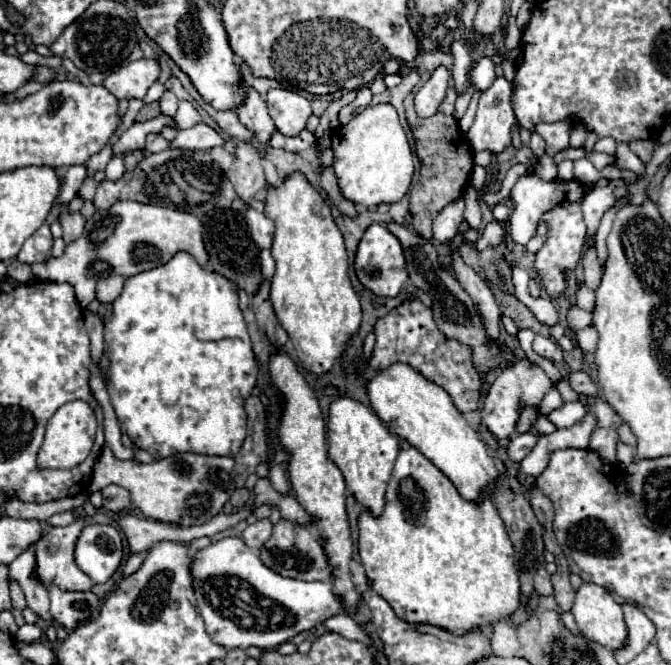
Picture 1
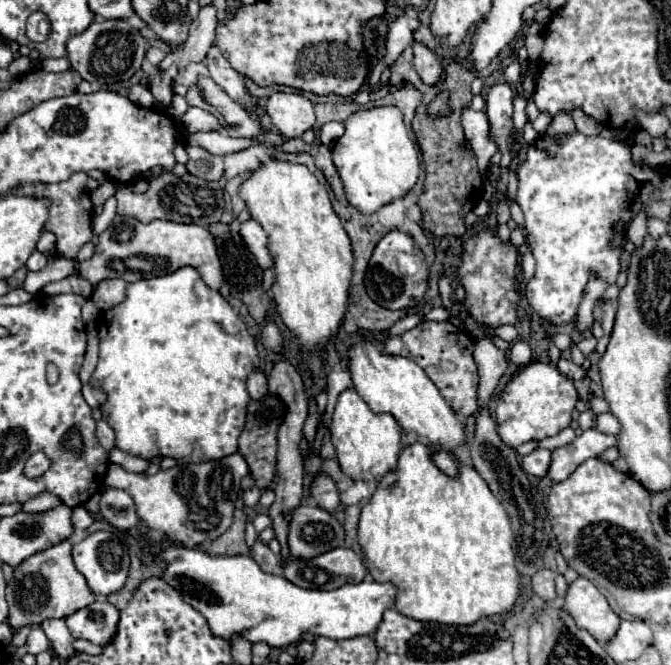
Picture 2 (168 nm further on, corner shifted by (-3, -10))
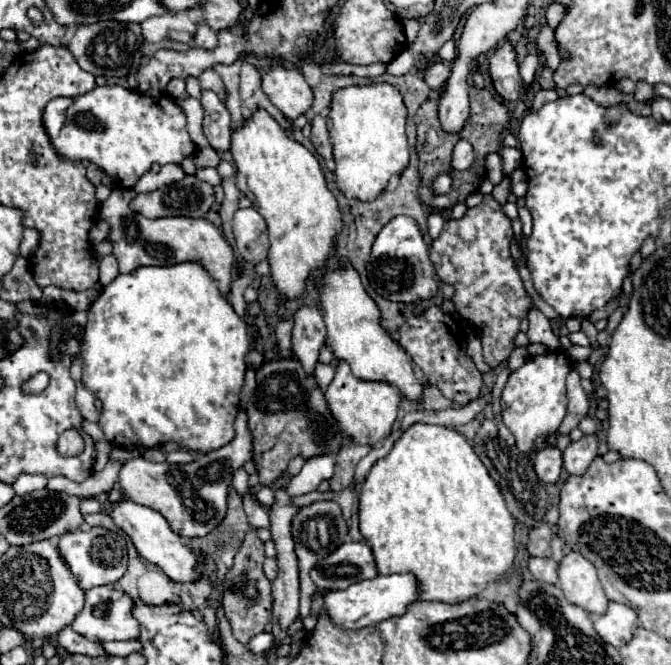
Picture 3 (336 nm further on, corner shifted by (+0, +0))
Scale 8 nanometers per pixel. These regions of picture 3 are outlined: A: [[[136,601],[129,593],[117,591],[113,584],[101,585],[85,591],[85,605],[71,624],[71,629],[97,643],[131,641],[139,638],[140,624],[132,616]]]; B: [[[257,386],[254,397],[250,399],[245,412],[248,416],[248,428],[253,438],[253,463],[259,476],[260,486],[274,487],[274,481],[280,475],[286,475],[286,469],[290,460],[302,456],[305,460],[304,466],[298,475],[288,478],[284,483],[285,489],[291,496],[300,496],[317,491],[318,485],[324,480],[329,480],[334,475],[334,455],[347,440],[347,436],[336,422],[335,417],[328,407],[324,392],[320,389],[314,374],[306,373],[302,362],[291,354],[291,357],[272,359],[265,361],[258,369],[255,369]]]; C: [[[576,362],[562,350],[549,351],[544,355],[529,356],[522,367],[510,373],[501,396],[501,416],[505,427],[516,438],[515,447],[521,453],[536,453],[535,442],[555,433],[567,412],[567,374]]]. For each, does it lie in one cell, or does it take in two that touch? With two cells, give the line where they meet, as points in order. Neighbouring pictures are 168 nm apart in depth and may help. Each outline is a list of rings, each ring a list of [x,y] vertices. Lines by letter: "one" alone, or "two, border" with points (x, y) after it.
A: one
B: two, border (333, 456), (331, 454), (321, 454), (305, 460)
C: one

